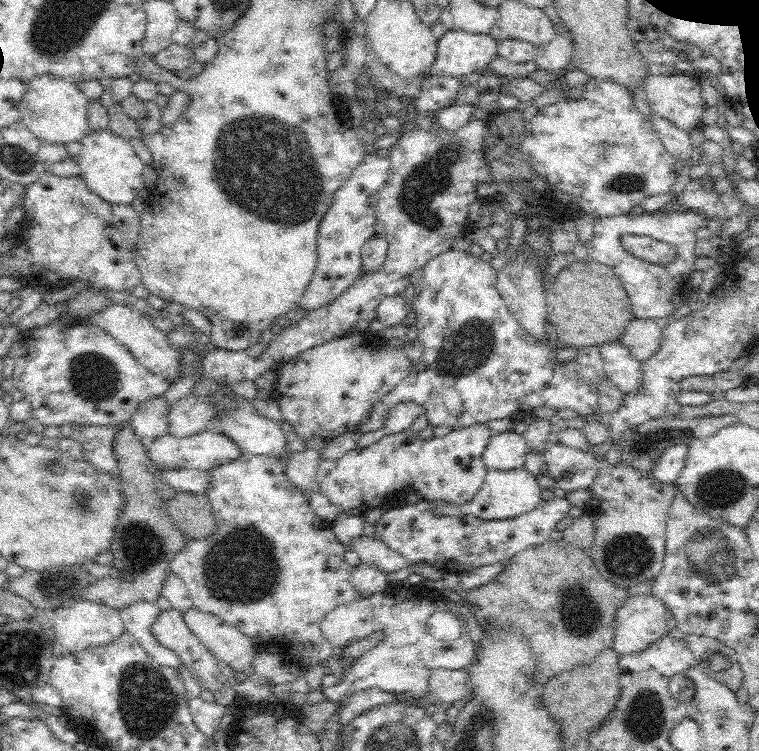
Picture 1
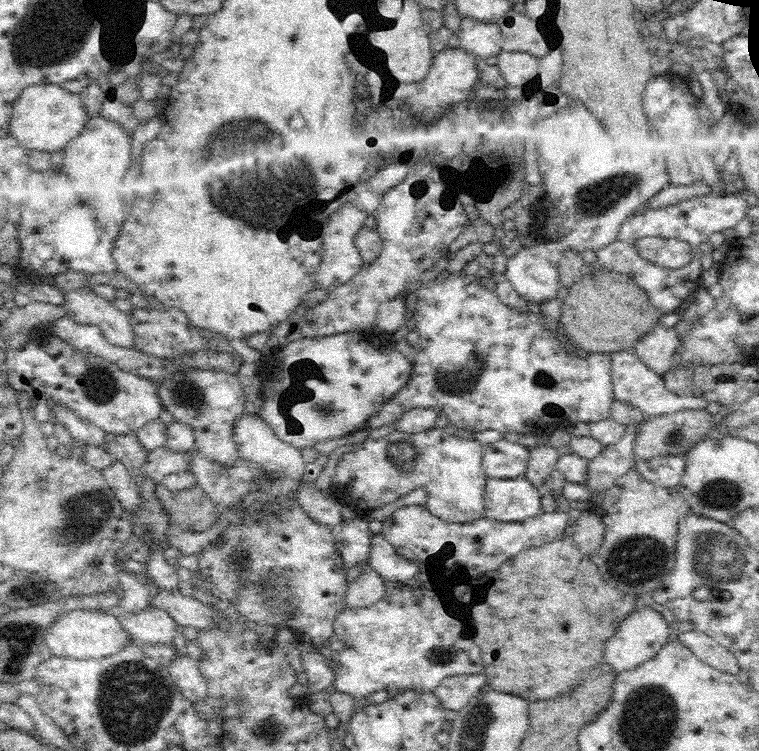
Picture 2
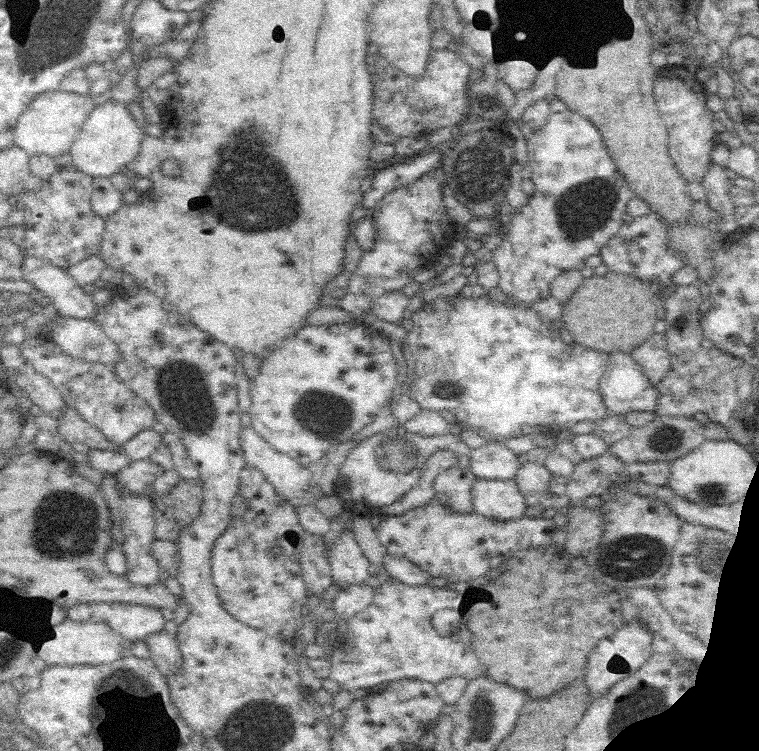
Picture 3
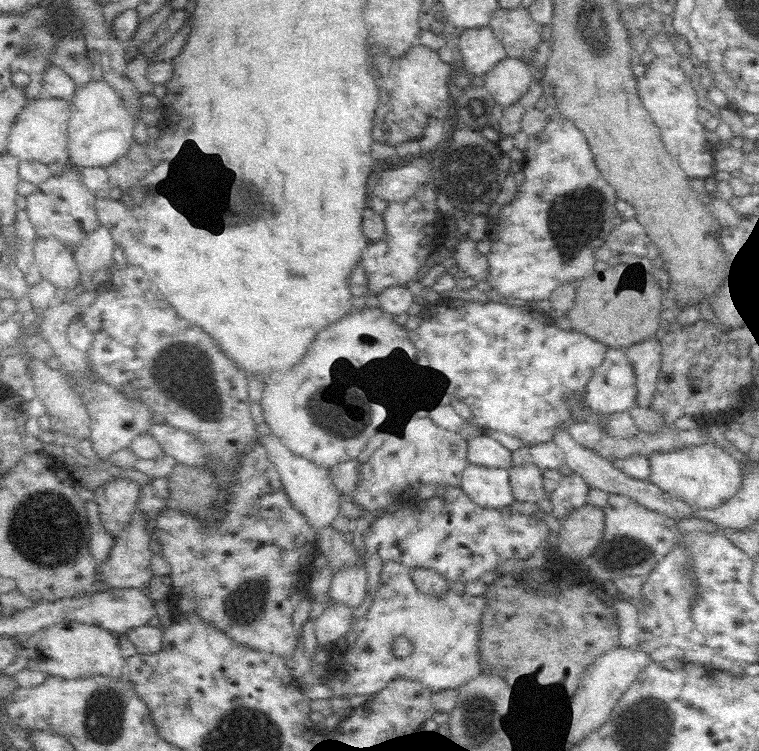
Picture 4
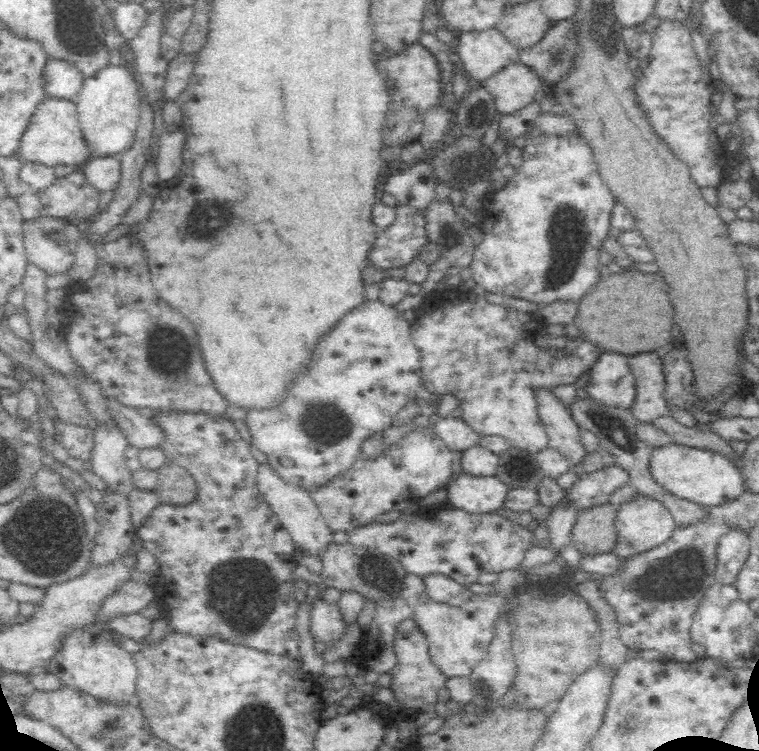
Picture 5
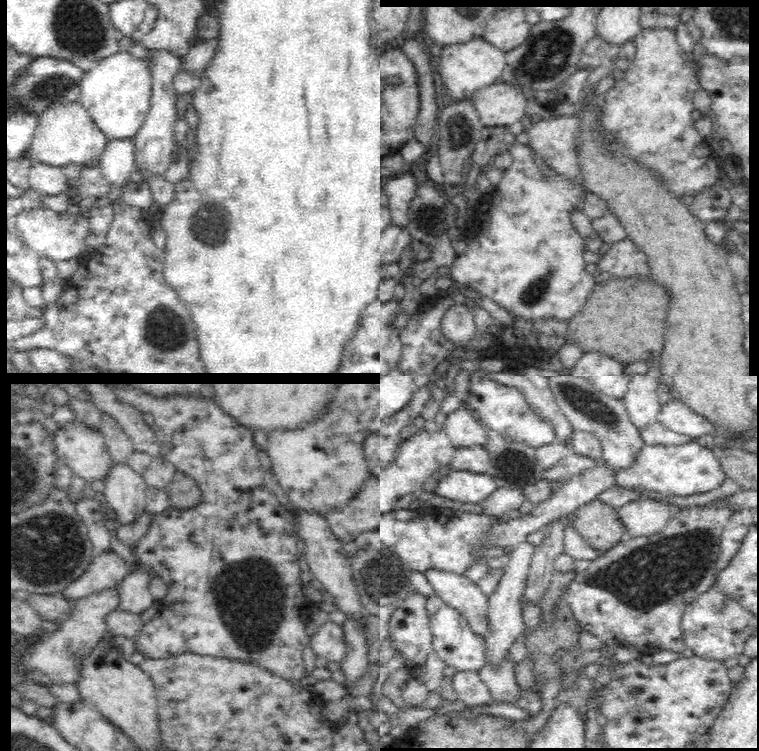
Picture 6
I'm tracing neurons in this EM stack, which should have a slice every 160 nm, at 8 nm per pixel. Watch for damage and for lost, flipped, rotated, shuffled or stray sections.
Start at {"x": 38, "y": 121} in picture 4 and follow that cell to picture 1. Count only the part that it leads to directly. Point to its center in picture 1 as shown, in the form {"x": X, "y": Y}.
{"x": 54, "y": 109}

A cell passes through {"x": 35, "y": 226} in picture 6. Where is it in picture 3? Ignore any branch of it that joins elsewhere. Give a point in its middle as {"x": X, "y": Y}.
{"x": 70, "y": 300}

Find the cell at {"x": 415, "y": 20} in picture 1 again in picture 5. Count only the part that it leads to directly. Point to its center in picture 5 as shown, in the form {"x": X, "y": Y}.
{"x": 397, "y": 13}

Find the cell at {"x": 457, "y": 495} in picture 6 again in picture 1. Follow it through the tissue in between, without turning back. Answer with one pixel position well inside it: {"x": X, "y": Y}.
{"x": 506, "y": 495}

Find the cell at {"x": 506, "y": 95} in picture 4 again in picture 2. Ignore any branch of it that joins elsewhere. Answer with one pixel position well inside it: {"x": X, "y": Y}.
{"x": 517, "y": 67}

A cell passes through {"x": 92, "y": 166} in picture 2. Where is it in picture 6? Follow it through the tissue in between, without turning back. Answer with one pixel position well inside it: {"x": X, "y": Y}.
{"x": 116, "y": 94}

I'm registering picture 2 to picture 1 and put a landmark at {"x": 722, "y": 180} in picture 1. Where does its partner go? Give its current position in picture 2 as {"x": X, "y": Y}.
{"x": 729, "y": 177}

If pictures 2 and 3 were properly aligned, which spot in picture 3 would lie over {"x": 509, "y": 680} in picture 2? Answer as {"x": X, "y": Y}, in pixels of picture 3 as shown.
{"x": 504, "y": 680}

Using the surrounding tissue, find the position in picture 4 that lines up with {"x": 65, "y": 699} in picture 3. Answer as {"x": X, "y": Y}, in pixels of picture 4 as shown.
{"x": 59, "y": 697}

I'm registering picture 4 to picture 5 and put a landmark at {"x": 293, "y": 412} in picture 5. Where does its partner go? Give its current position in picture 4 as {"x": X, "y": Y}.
{"x": 310, "y": 406}

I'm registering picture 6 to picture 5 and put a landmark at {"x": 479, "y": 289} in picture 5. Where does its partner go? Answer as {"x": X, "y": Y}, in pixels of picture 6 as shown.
{"x": 468, "y": 295}

